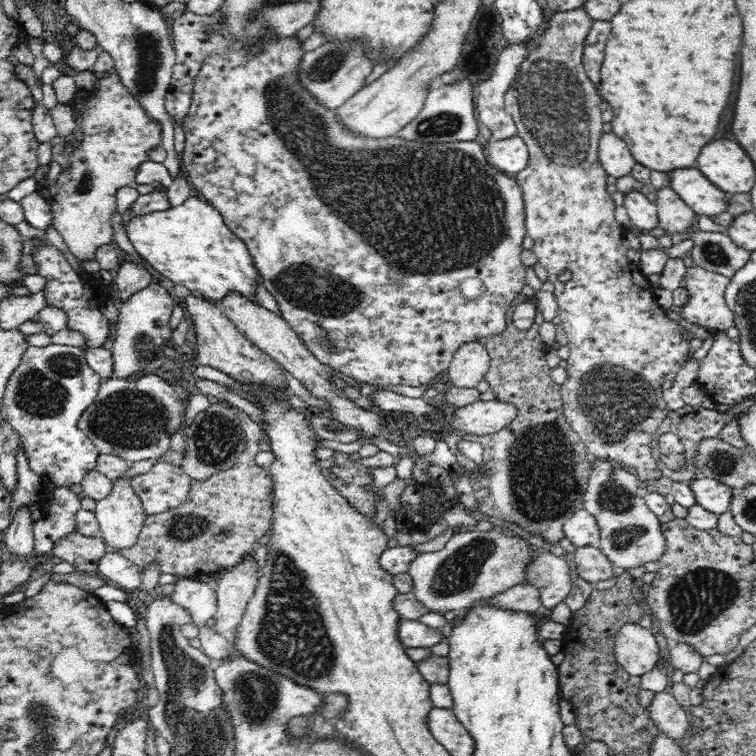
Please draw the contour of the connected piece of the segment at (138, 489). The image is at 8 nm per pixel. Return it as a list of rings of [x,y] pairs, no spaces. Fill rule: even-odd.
[[[156,462],[147,474],[132,475],[131,486],[142,501],[145,514],[162,514],[184,504],[192,488],[192,480],[181,467]]]

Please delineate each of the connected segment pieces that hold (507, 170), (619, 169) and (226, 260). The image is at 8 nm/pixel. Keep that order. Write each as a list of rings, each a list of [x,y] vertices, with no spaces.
[[[518,135],[498,141],[490,140],[488,147],[488,163],[509,176],[515,175],[528,164],[529,149]]]
[[[612,131],[603,133],[599,138],[597,159],[608,175],[614,178],[630,175],[637,162],[627,144]]]
[[[192,192],[182,204],[168,210],[132,216],[130,222],[123,224],[123,227],[140,258],[144,258],[149,266],[168,280],[172,280],[174,284],[182,284],[190,292],[200,292],[203,298],[210,302],[220,303],[222,298],[226,298],[232,292],[257,302],[256,288],[261,283],[261,278],[258,269],[254,267],[254,257],[250,255],[245,242],[232,233],[230,227],[224,223],[222,213],[198,194]]]

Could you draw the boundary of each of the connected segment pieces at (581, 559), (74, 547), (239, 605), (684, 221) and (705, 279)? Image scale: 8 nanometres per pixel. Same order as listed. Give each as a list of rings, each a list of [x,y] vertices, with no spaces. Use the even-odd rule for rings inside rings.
[[[575,547],[577,573],[594,586],[613,575],[613,565],[599,547]]]
[[[76,531],[60,539],[52,553],[74,565],[77,572],[93,574],[99,570],[98,561],[107,550],[102,538],[84,536]]]
[[[244,559],[232,567],[232,570],[220,574],[217,594],[217,612],[214,631],[229,635],[240,624],[247,602],[253,598],[260,576],[258,561]]]
[[[670,186],[657,190],[655,205],[658,213],[658,227],[667,230],[670,234],[686,232],[689,226],[696,224],[696,213]]]
[[[693,264],[685,269],[683,279],[689,292],[688,302],[682,306],[681,316],[683,318],[696,324],[696,328],[704,326],[710,332],[726,331],[734,325],[734,311],[728,308],[726,299],[724,299],[726,286],[730,284],[730,279],[727,276]]]

